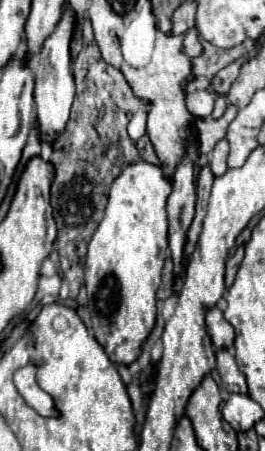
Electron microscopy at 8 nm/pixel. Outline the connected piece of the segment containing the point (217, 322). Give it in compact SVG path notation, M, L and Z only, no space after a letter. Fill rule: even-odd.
M211 307L205 315L205 323L207 323L207 331L211 335L211 341L215 345L215 349L219 347L233 347L233 339L235 339L235 329L225 321L223 313L219 307Z

